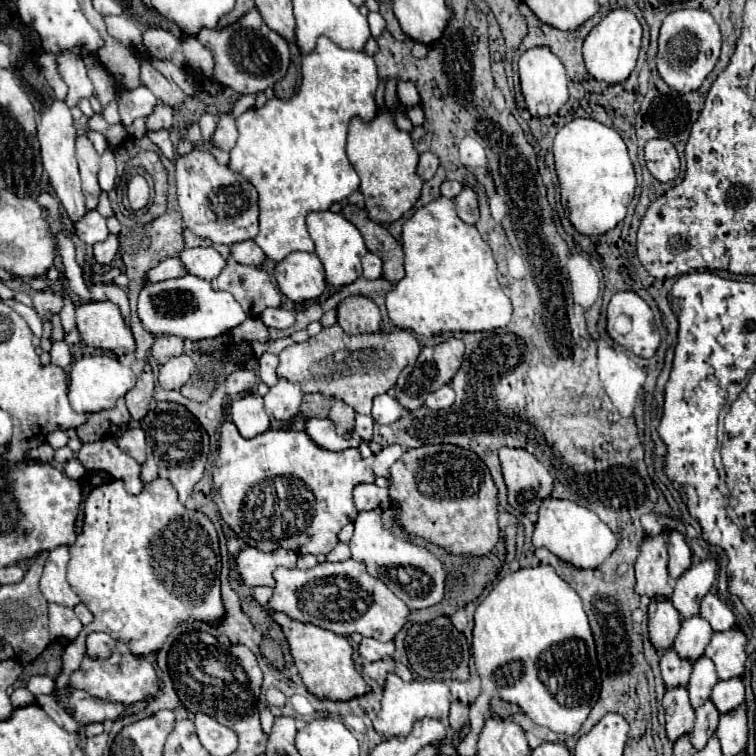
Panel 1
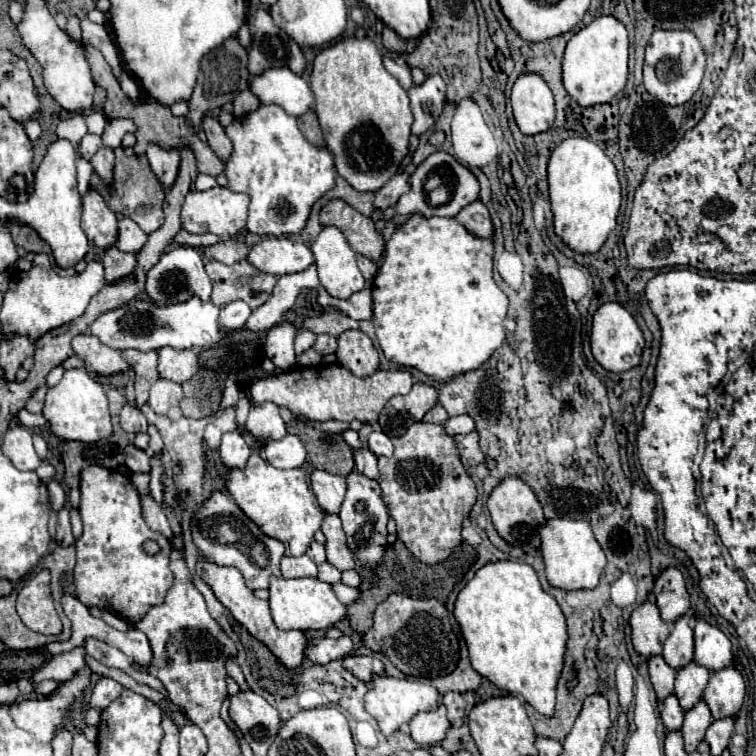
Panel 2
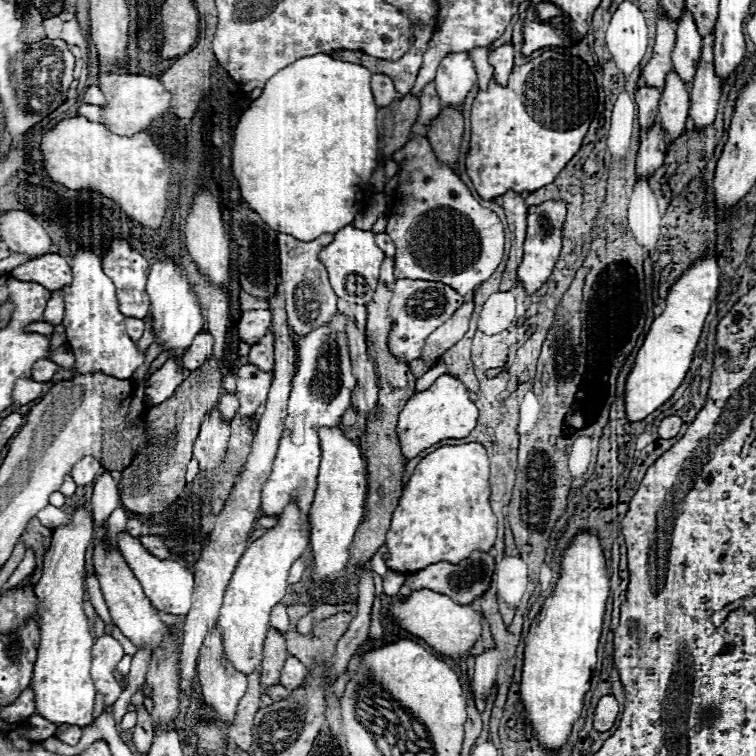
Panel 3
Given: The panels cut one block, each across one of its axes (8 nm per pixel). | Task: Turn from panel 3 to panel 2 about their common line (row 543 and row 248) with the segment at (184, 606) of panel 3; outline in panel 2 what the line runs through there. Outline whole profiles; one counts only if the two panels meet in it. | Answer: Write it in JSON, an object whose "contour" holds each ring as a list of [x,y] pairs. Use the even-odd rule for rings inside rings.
{"contour":[[[122,218],[118,222],[118,238],[116,238],[116,248],[128,254],[136,254],[144,242],[146,242],[146,234],[136,226],[136,222],[132,222],[130,218]]]}

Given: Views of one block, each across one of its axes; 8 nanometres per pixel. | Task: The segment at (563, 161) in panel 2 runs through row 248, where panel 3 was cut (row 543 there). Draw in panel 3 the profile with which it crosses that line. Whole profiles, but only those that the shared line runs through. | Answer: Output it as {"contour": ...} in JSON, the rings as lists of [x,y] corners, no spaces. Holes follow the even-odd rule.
{"contour":[[[582,532],[574,538],[570,548],[562,554],[560,580],[556,584],[556,590],[546,598],[542,612],[536,616],[526,636],[520,700],[524,704],[526,720],[532,726],[534,738],[546,750],[560,750],[570,740],[572,726],[580,718],[584,694],[590,690],[590,676],[596,666],[596,648],[598,648],[598,638],[602,632],[602,620],[604,620],[608,594],[610,594],[608,572],[606,572],[606,562],[604,562],[600,542],[594,534]]]}

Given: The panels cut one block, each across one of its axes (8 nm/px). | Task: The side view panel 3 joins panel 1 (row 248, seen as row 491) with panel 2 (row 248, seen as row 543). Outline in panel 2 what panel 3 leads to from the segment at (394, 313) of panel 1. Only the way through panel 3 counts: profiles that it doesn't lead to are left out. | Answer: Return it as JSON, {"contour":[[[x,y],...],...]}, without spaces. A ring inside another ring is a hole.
{"contour":[[[412,214],[386,242],[384,258],[372,284],[374,328],[384,356],[396,364],[418,368],[438,382],[484,364],[490,354],[504,342],[504,318],[508,296],[492,278],[494,244],[490,238],[474,236],[456,218],[426,218]]]}

